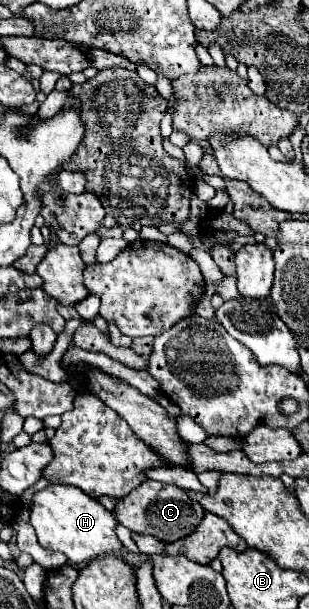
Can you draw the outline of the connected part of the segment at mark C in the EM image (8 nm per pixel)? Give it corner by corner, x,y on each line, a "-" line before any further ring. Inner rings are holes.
147,479
137,489
133,489
127,497
117,501
115,515
117,515
119,523
125,525
133,533
155,535
163,543
173,543
177,539
191,535
195,531
195,527
201,523
205,511
197,501
189,499
183,489
-
145,523
147,523
147,527
145,527

